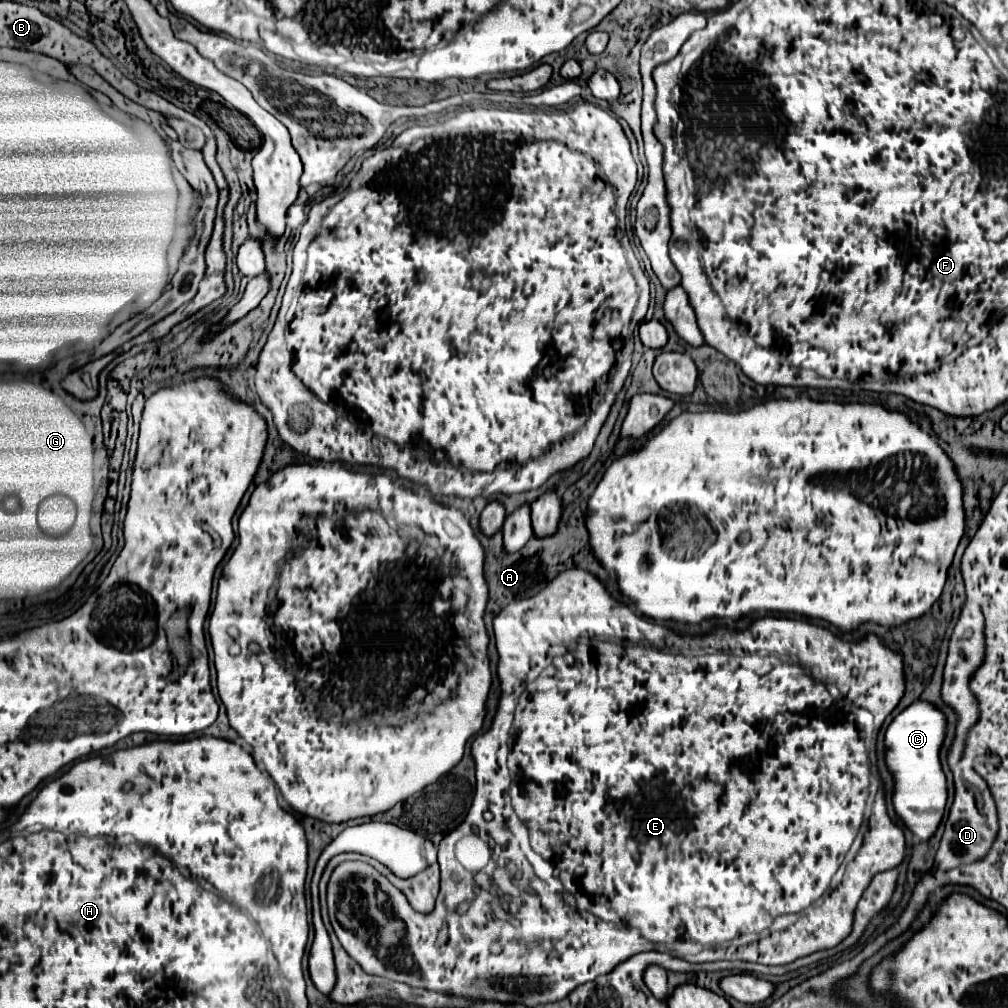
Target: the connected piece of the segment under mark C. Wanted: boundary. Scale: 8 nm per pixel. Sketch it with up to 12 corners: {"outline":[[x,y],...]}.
{"outline":[[918,700],[886,730],[894,810],[920,840],[942,822],[946,714]]}

